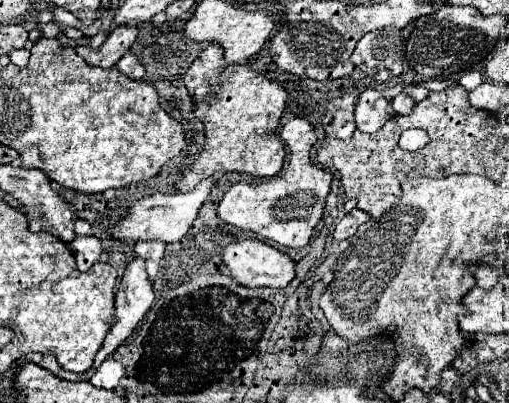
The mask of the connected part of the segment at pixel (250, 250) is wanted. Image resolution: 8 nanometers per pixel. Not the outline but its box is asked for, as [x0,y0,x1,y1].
[221,239,295,289]

